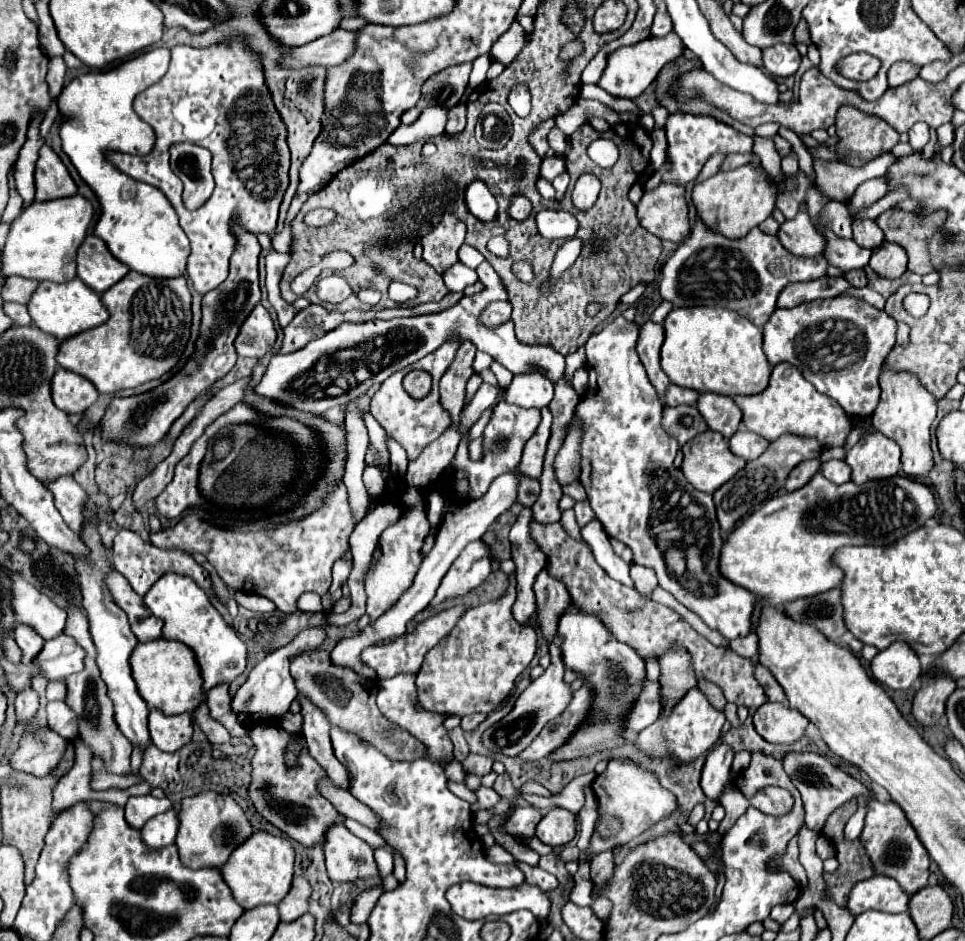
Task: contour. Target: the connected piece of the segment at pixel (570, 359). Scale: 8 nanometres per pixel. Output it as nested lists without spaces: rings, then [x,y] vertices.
[[[580,347],[576,353],[570,353],[566,355],[566,379],[568,383],[572,385],[572,375],[574,375],[574,369],[582,367],[586,363],[586,353],[584,353],[584,347]]]

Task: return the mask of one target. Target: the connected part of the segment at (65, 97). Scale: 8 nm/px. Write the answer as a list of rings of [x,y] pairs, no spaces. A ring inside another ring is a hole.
[[[154,47],[110,71],[84,73],[58,95],[60,117],[66,119],[60,127],[62,149],[78,169],[80,177],[98,195],[102,213],[94,233],[108,245],[110,253],[150,277],[182,277],[190,255],[190,241],[178,223],[178,215],[166,195],[154,185],[146,185],[122,173],[108,159],[108,151],[126,154],[148,154],[156,135],[132,109],[136,93],[158,83],[170,65],[170,49]]]

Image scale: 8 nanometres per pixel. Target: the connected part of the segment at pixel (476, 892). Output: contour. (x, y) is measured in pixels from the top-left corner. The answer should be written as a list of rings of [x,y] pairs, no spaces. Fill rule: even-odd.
[[[458,883],[454,887],[448,889],[446,899],[450,901],[452,909],[466,919],[484,919],[488,915],[506,915],[512,911],[520,911],[520,909],[530,909],[534,913],[534,917],[544,923],[548,919],[550,913],[550,899],[546,897],[546,893],[540,887],[522,883],[518,887],[512,889],[492,889],[492,887],[484,887],[484,885],[476,885],[476,883]]]

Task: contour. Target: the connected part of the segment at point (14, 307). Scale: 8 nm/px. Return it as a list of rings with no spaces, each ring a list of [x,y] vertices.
[[[4,303],[4,311],[12,317],[12,321],[32,321],[26,305],[20,303]]]

